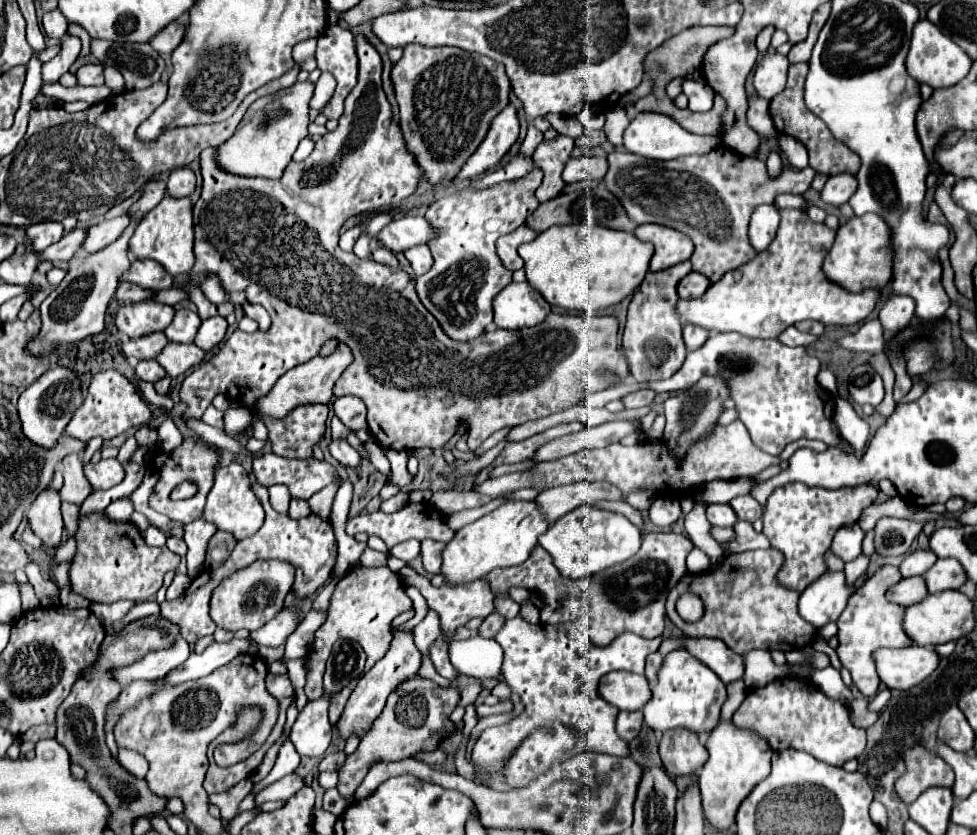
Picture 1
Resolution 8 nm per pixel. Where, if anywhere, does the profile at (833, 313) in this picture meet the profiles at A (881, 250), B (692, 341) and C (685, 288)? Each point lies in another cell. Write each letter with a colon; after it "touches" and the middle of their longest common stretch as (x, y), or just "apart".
A: touches (837, 283)
B: touches (697, 325)
C: touches (696, 297)

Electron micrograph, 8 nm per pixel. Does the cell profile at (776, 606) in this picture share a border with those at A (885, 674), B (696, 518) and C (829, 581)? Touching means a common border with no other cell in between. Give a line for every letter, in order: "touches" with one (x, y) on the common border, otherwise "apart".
A: apart
B: touches (718, 562)
C: touches (802, 616)

